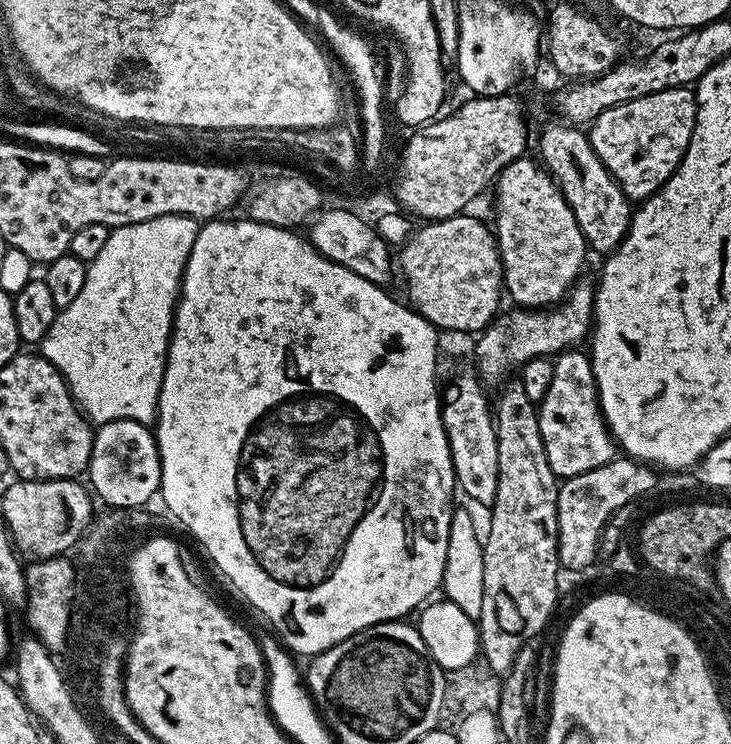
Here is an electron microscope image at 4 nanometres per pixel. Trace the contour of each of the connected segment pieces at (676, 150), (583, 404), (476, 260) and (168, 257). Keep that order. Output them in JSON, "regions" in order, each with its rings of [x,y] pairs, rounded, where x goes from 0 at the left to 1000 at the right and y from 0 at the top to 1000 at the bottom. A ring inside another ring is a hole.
{"regions":[[[[945,117],[918,118],[824,148],[803,173],[804,190],[860,270],[880,272],[919,238],[933,218],[944,196],[951,163],[951,122]]],[[[788,472],[769,473],[759,480],[758,508],[752,508],[752,524],[747,524],[747,535],[741,535],[736,544],[741,599],[747,599],[747,621],[752,621],[752,632],[758,632],[763,642],[802,637],[802,632],[829,626],[829,621],[841,618],[845,613],[845,598],[837,590],[832,569],[826,566],[826,554],[821,548],[821,528],[815,524],[815,509],[806,474]]],[[[640,289],[576,300],[546,335],[544,371],[553,375],[557,407],[598,444],[655,449],[681,423],[684,397],[692,392],[689,359],[674,308]]],[[[257,290],[205,293],[200,298],[183,298],[178,304],[152,308],[145,320],[145,331],[140,331],[134,347],[119,351],[118,379],[112,383],[112,391],[108,392],[107,401],[101,401],[101,406],[96,406],[96,411],[78,418],[74,438],[68,438],[60,456],[57,477],[88,504],[93,523],[98,526],[98,534],[103,535],[111,554],[127,571],[135,573],[152,565],[182,565],[190,570],[212,571],[224,499],[230,485],[230,461],[235,458],[235,430],[241,425],[241,406],[246,401],[246,380],[252,376],[254,352],[260,347],[260,336],[268,324],[269,310],[269,297],[261,296]]]]}

